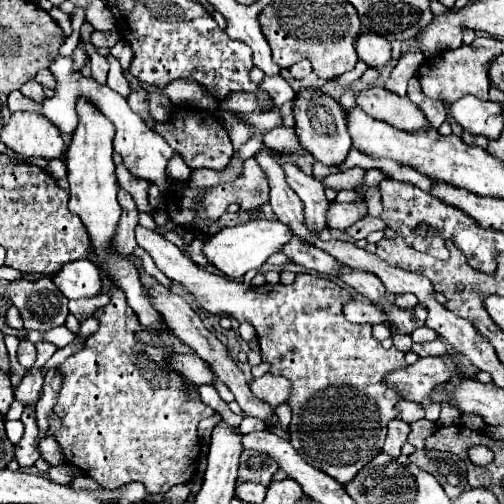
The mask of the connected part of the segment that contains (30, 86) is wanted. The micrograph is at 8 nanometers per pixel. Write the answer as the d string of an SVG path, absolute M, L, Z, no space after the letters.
M29 81L29 83L25 83L23 89L21 89L21 93L23 93L25 97L29 97L31 101L35 101L35 103L41 103L41 99L45 97L43 87L41 87L37 81Z

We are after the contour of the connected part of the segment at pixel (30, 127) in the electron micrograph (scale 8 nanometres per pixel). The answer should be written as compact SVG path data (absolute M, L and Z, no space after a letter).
M17 111L1 129L1 141L15 153L23 157L43 157L59 159L63 155L65 143L61 133L49 119L29 111Z

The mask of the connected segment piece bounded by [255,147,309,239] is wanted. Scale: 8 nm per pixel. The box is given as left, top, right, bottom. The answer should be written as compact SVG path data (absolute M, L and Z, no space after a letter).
M263 147L263 151L259 151L255 155L255 159L261 165L261 169L267 173L269 187L271 187L269 203L273 207L275 217L281 219L281 223L289 223L289 227L293 227L293 233L297 237L305 239L305 235L309 235L309 227L305 227L305 215L303 215L305 207L301 207L301 199L287 185L285 173L279 167L277 159L267 153L267 147Z

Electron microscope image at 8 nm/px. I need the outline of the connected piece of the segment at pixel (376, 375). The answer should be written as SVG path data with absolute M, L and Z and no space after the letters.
M137 227L137 243L143 247L155 261L155 265L175 283L181 283L197 303L211 315L227 315L237 321L247 321L253 325L257 333L257 341L261 345L263 361L271 365L271 375L287 377L293 383L289 405L293 409L293 419L289 425L289 441L293 449L315 469L327 473L341 485L347 485L381 449L387 437L387 423L399 417L395 405L403 399L385 383L385 373L403 369L407 363L403 361L403 351L391 347L385 349L375 337L371 325L353 325L343 315L343 305L353 297L347 289L341 289L331 279L299 273L295 283L291 285L245 285L239 281L231 281L223 275L207 273L199 265L195 265L187 255L181 253L177 245L167 241L157 231Z

